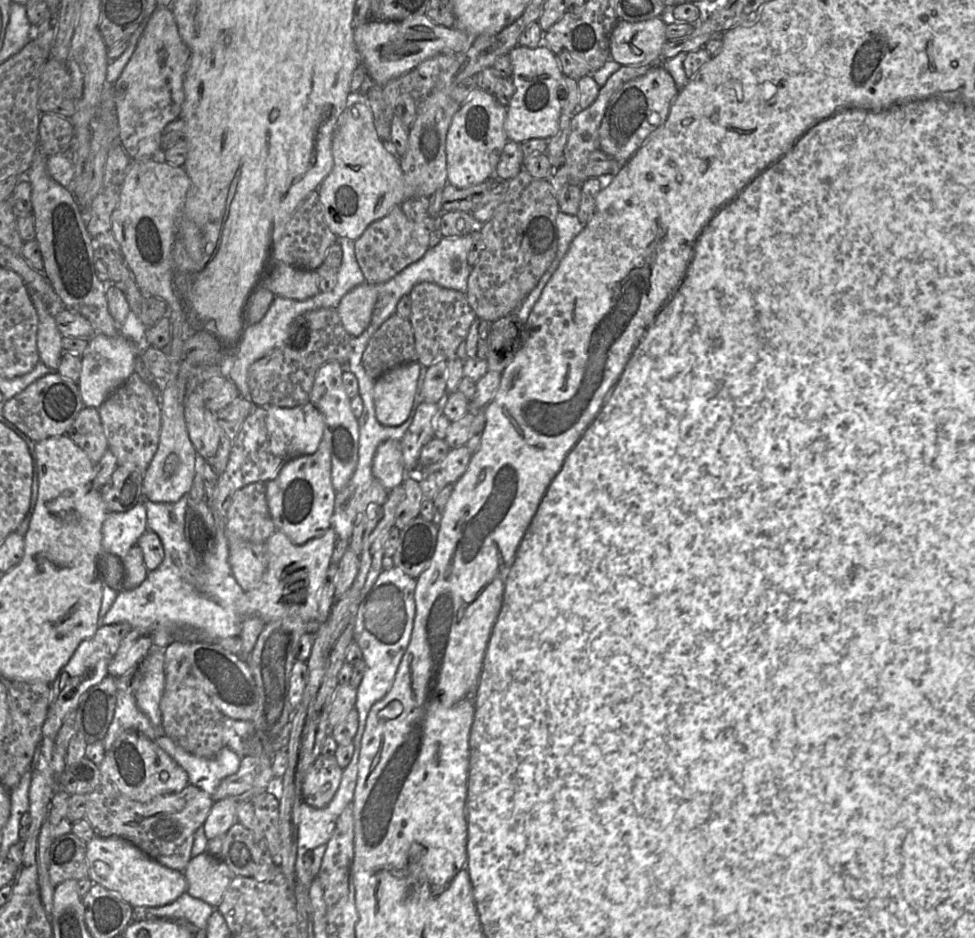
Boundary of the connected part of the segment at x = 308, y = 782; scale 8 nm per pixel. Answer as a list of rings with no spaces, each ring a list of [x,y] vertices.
[[[320,755],[307,771],[301,787],[303,802],[316,809],[325,808],[337,792],[343,769],[334,755]]]

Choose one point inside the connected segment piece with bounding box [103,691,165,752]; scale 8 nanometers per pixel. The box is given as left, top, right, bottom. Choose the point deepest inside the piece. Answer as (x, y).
(127, 716)

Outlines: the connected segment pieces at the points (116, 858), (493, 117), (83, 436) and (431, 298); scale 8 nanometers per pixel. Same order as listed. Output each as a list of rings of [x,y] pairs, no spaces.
[[[93,837],[86,846],[88,878],[117,893],[134,909],[169,904],[187,891],[183,872],[168,868],[148,857],[137,846],[121,837]]]
[[[480,89],[453,116],[446,138],[447,182],[464,189],[494,178],[501,153],[509,139],[504,130],[507,108],[494,95]]]
[[[84,407],[66,434],[96,465],[108,449],[98,409]]]
[[[422,282],[409,293],[411,314],[409,322],[413,329],[417,362],[427,368],[435,362],[447,361],[457,355],[457,349],[465,343],[469,329],[476,319],[467,297],[462,292]]]

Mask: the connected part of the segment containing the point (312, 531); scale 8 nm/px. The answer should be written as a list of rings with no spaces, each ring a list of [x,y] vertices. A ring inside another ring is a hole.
[[[322,439],[314,454],[298,457],[285,464],[274,480],[265,483],[265,495],[276,530],[284,533],[294,545],[303,545],[331,528],[336,491],[331,481],[331,456],[326,441]]]

